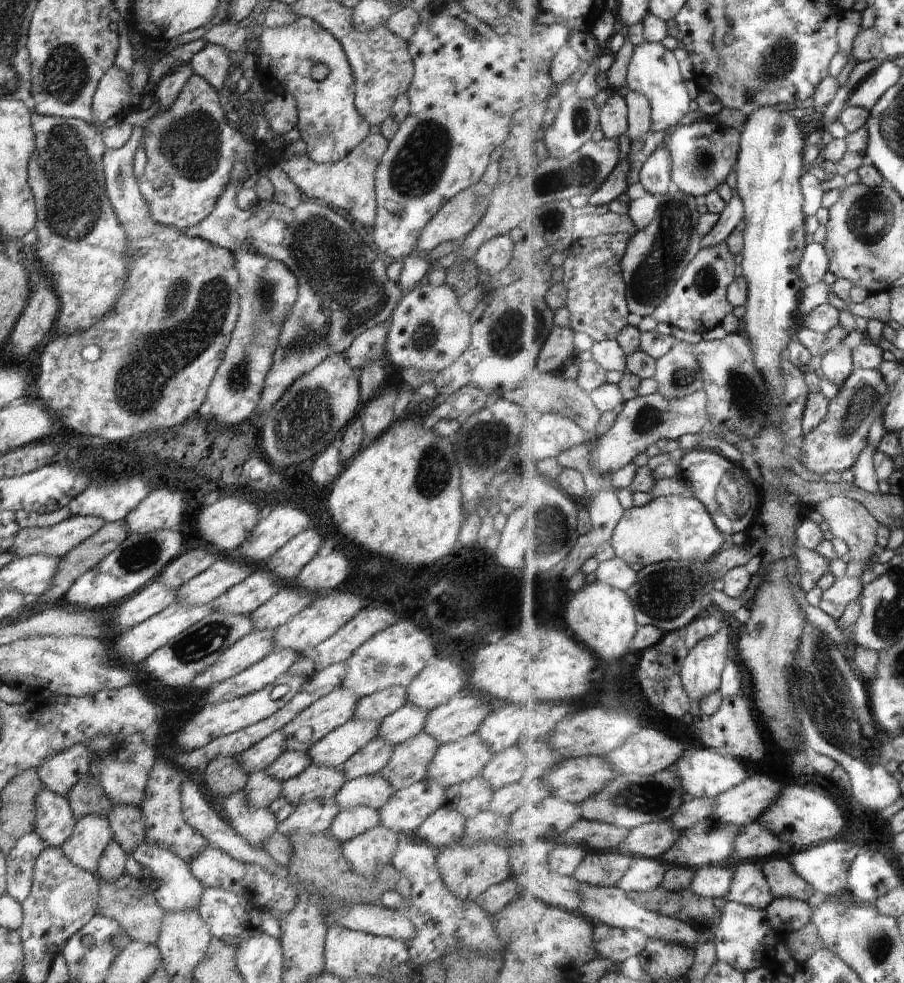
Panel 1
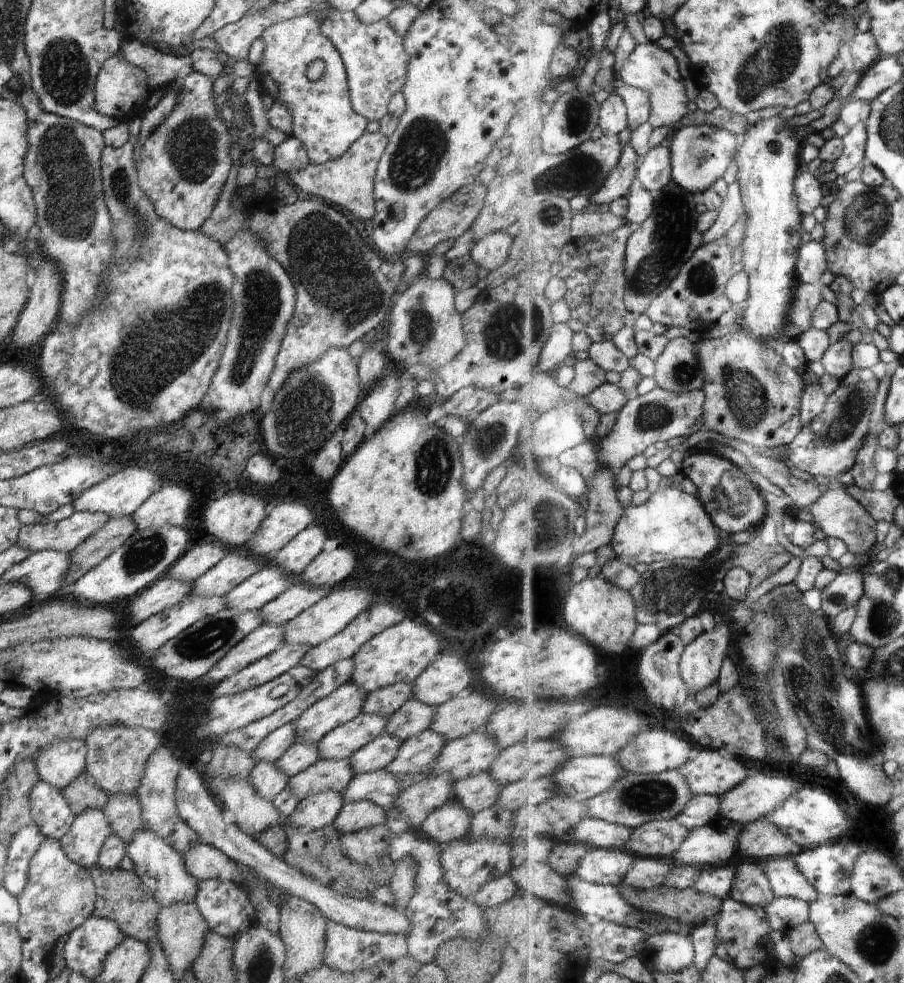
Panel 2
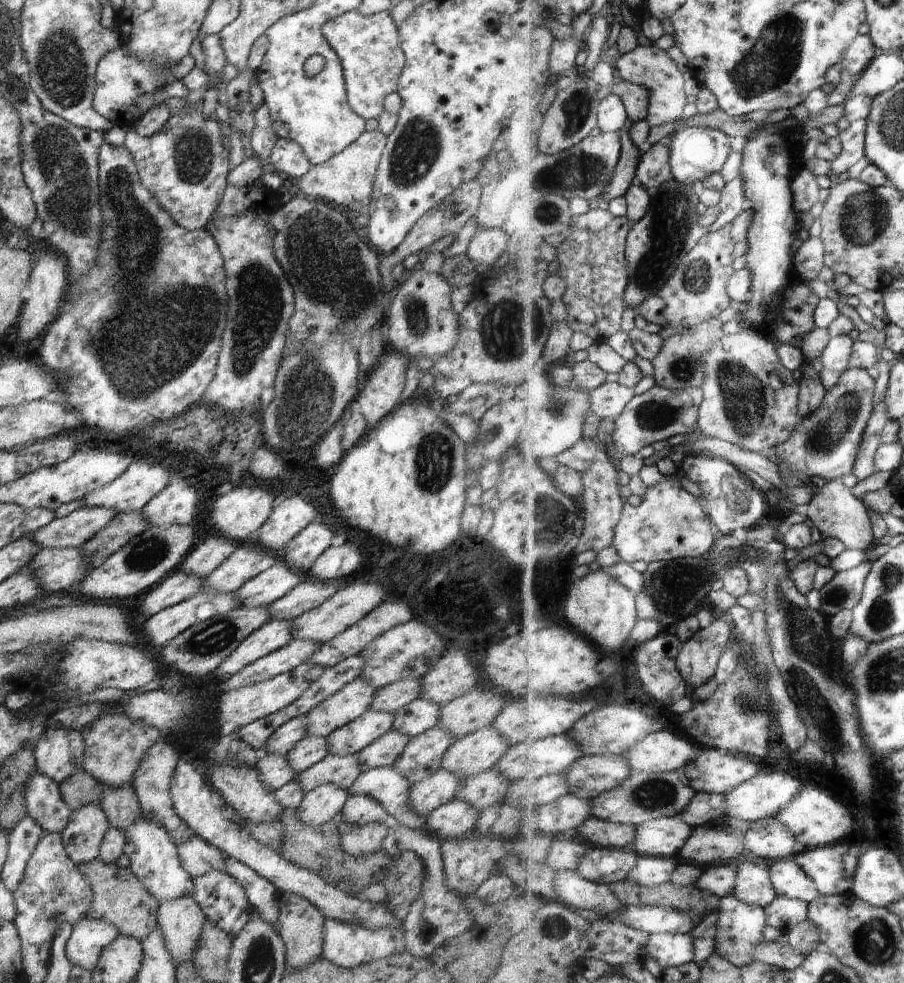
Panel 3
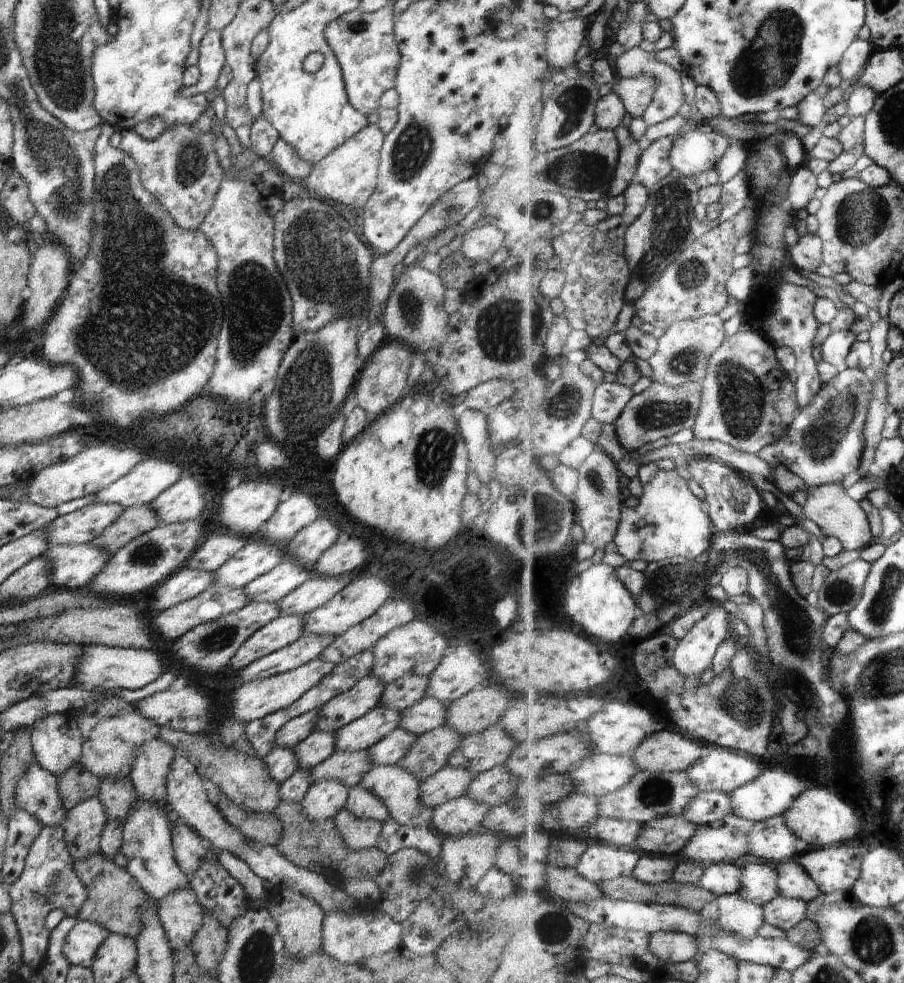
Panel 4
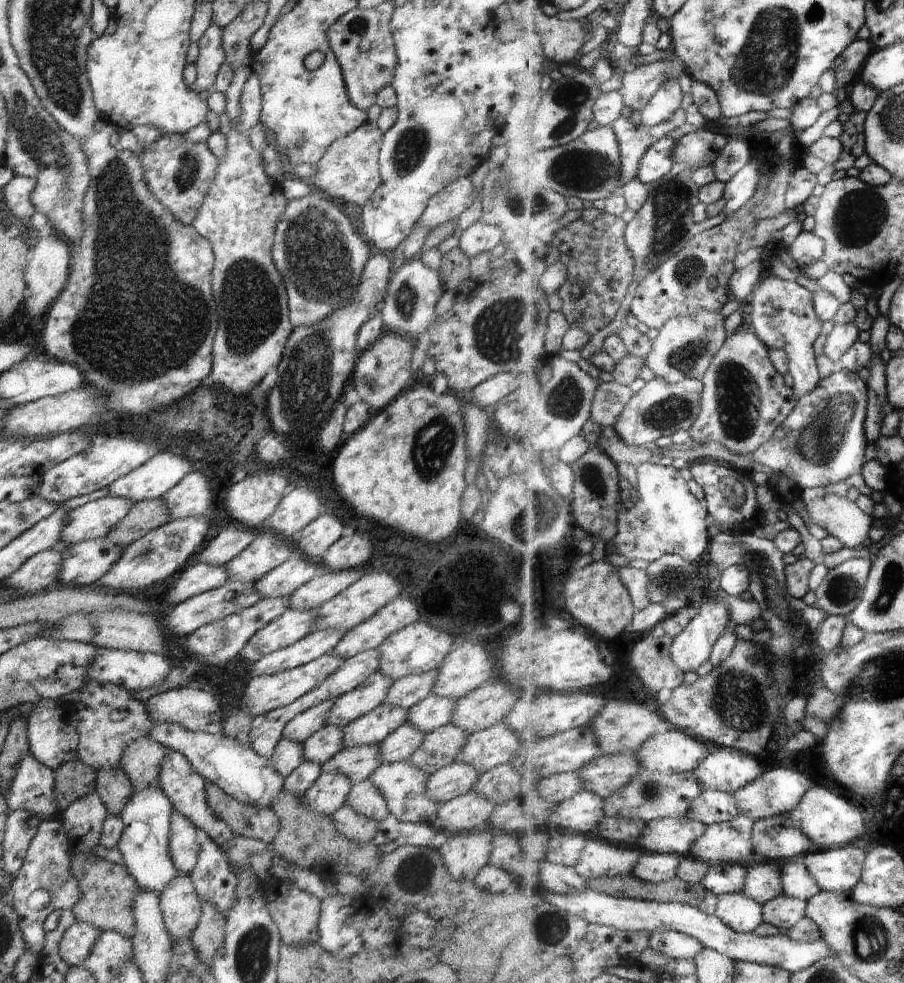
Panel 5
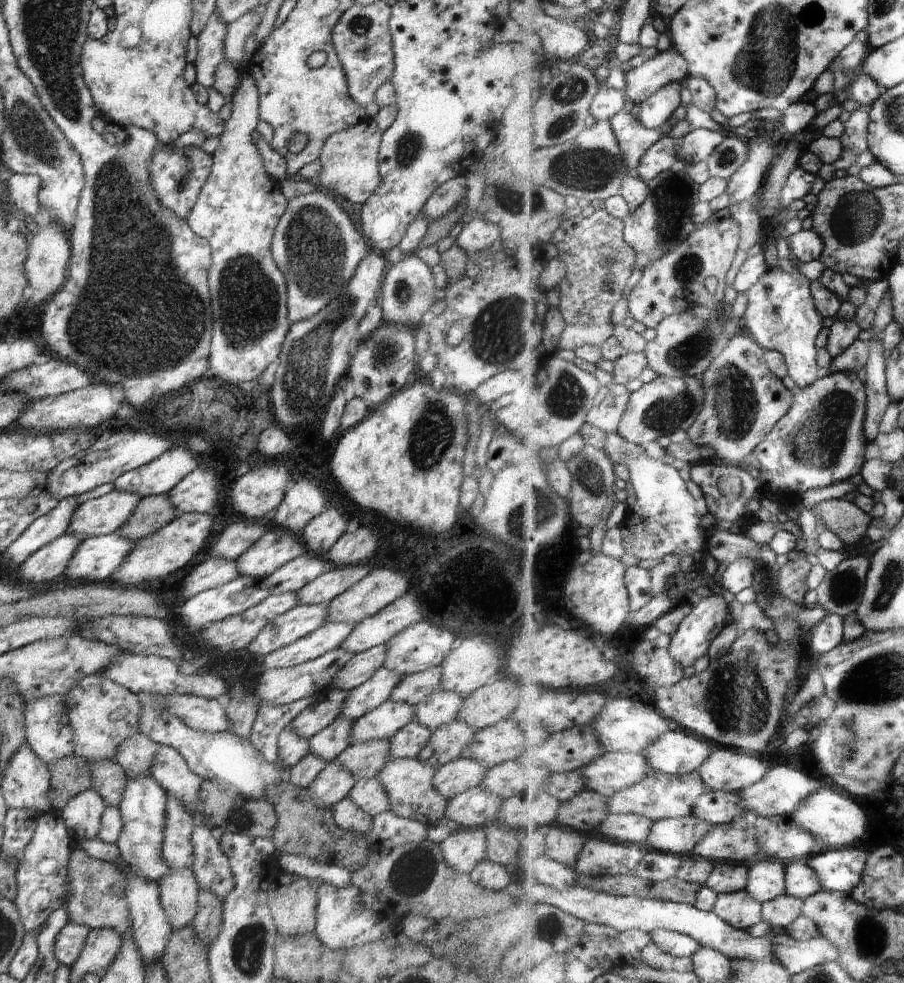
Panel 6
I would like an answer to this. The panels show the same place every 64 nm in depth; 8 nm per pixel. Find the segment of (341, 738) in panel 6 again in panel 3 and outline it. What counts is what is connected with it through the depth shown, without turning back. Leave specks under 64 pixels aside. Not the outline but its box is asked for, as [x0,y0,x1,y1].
[285,736,327,774]

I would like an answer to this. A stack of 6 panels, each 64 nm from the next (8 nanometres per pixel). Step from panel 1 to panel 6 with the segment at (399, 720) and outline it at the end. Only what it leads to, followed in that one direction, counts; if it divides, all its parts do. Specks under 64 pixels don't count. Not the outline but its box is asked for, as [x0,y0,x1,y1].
[415,691,462,731]

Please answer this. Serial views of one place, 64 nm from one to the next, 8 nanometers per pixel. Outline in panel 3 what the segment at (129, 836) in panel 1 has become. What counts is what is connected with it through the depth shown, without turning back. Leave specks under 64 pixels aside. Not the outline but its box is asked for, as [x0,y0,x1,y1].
[101,785,141,832]

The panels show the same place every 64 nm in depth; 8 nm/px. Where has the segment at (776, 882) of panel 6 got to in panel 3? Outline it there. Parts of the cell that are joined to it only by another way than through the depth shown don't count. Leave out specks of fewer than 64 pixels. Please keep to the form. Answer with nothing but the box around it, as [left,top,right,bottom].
[735,862,778,906]

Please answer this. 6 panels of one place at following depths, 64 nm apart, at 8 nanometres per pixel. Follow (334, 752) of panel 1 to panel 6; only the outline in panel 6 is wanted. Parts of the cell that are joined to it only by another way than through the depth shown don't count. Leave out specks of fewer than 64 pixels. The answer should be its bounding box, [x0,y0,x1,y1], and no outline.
[349,700,415,744]

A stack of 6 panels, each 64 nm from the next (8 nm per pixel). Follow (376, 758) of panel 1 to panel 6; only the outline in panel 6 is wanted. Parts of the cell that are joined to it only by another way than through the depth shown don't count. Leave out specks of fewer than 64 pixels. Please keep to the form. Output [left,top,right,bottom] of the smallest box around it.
[389,721,432,759]

